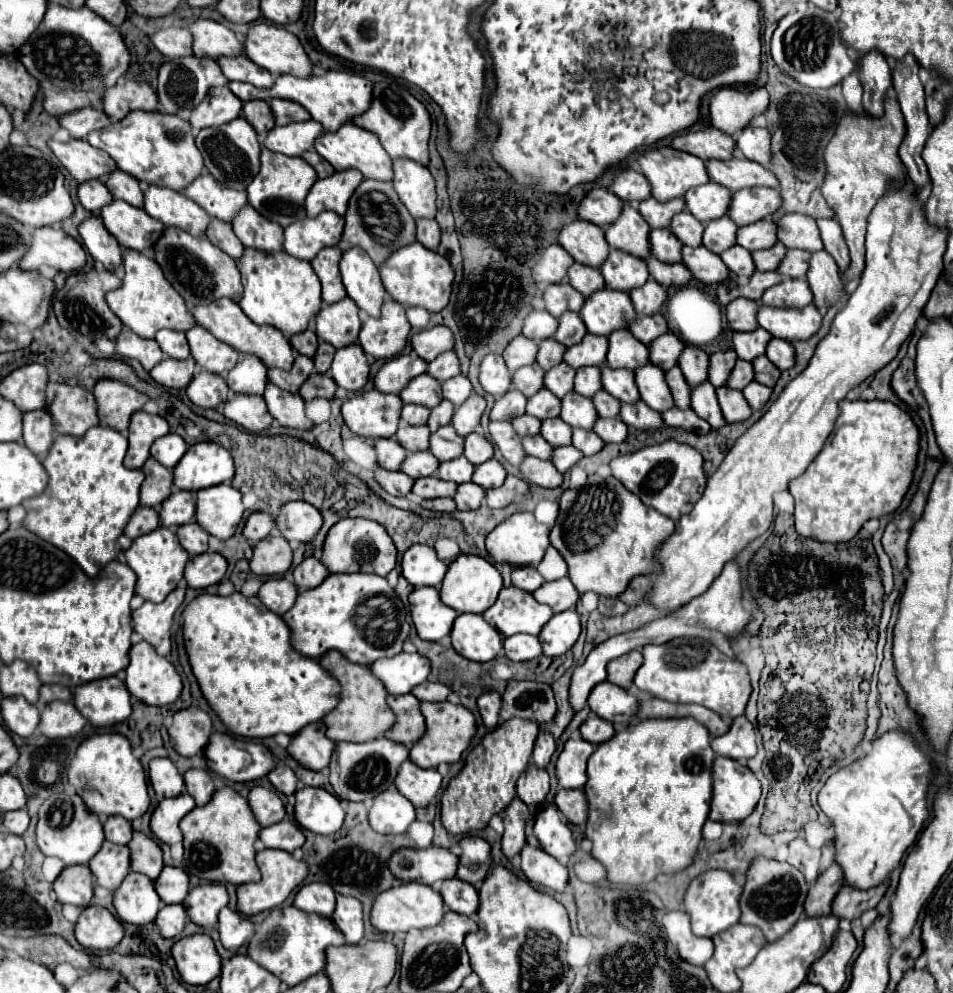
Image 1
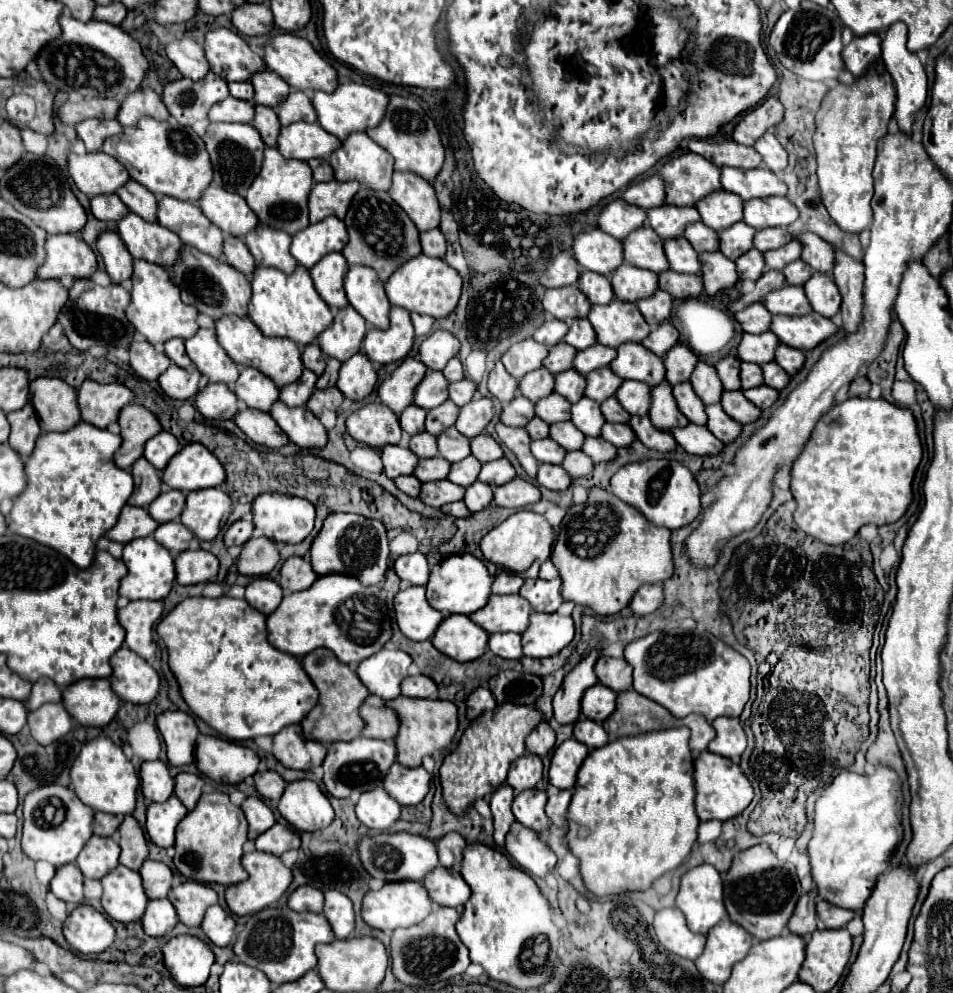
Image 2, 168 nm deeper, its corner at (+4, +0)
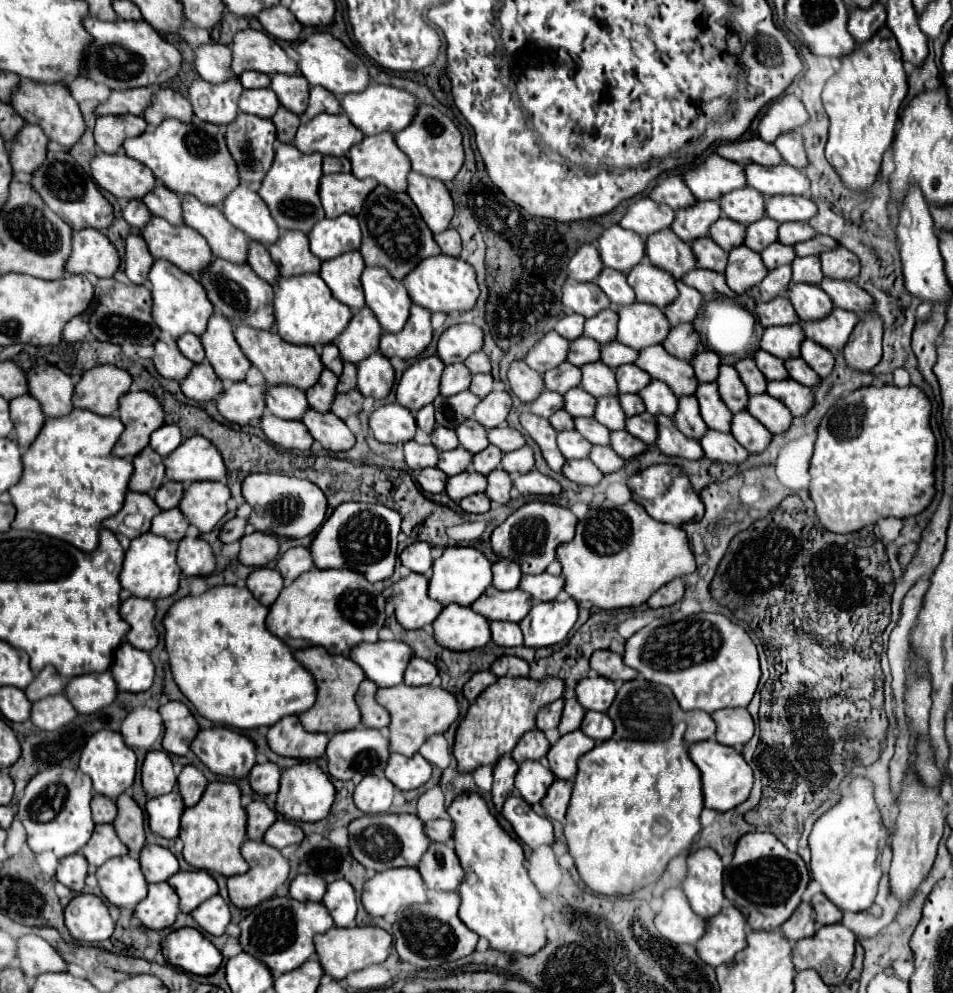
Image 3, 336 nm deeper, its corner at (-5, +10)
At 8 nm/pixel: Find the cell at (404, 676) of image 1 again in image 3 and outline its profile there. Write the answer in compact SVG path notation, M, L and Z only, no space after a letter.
M361 642L351 652L349 658L357 662L365 676L377 686L397 686L403 682L403 672L413 658L413 650L405 642Z

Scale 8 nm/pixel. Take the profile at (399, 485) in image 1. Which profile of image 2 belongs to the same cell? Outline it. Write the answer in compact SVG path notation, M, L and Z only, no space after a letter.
M398 476L398 478L394 480L394 484L396 484L404 494L408 494L408 496L412 496L412 498L416 498L416 496L420 494L420 480L418 480L416 476Z

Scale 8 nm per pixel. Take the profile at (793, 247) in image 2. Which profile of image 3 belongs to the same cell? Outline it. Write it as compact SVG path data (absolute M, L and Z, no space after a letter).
M817 234L813 240L805 240L805 242L799 242L795 246L795 252L797 256L819 256L823 252L827 252L829 248L837 248L839 242L833 240L831 236L823 236L823 234Z

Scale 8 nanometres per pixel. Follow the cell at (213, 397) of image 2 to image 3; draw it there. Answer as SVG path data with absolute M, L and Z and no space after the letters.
M231 382L217 398L219 412L233 424L251 424L265 414L267 386L249 386L247 382Z

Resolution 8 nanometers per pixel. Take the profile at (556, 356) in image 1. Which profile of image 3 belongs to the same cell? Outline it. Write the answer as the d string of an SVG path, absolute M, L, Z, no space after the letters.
M577 338L571 342L571 348L569 348L569 356L567 360L575 366L583 366L583 364L589 364L589 362L597 362L597 358L601 358L601 344L591 340L591 338Z

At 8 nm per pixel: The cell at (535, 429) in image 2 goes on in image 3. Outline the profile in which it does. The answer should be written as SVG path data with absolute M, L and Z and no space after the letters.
M559 410L555 412L551 418L549 418L551 426L557 430L557 432L563 432L563 430L573 430L575 428L575 422L573 422L573 416L565 410Z

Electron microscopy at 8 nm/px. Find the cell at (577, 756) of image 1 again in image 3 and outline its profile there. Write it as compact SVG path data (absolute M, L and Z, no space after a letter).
M581 730L561 736L555 744L551 744L547 752L547 760L553 774L561 780L571 780L577 774L577 760L585 752L593 750L593 746L595 742L589 736L585 736Z

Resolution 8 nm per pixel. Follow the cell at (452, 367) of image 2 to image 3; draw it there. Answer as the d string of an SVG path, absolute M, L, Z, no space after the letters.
M475 352L473 356L469 356L469 358L465 360L465 366L467 366L473 374L479 374L479 372L489 374L489 372L491 372L491 360L489 360L489 356L487 356L485 352Z

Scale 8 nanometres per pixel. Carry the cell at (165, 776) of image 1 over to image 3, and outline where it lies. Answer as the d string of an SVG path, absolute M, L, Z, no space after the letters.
M147 752L141 766L141 782L147 798L155 798L173 790L173 786L177 784L177 776L173 772L173 764L167 752Z

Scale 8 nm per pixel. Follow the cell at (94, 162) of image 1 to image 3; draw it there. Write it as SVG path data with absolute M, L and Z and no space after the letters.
M99 152L91 160L91 170L95 182L115 198L141 200L157 186L153 172L149 168L143 168L141 162L129 158L125 152Z

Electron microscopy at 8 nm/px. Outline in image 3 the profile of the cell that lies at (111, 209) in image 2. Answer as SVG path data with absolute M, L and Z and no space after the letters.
M131 200L123 212L123 218L135 228L145 228L151 220L151 212L147 210L147 206L141 200Z

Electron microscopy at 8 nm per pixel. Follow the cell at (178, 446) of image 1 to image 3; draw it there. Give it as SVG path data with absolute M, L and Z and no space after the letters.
M163 424L151 434L151 440L149 440L149 446L155 452L159 452L163 458L169 456L179 444L181 444L181 432L175 424Z

